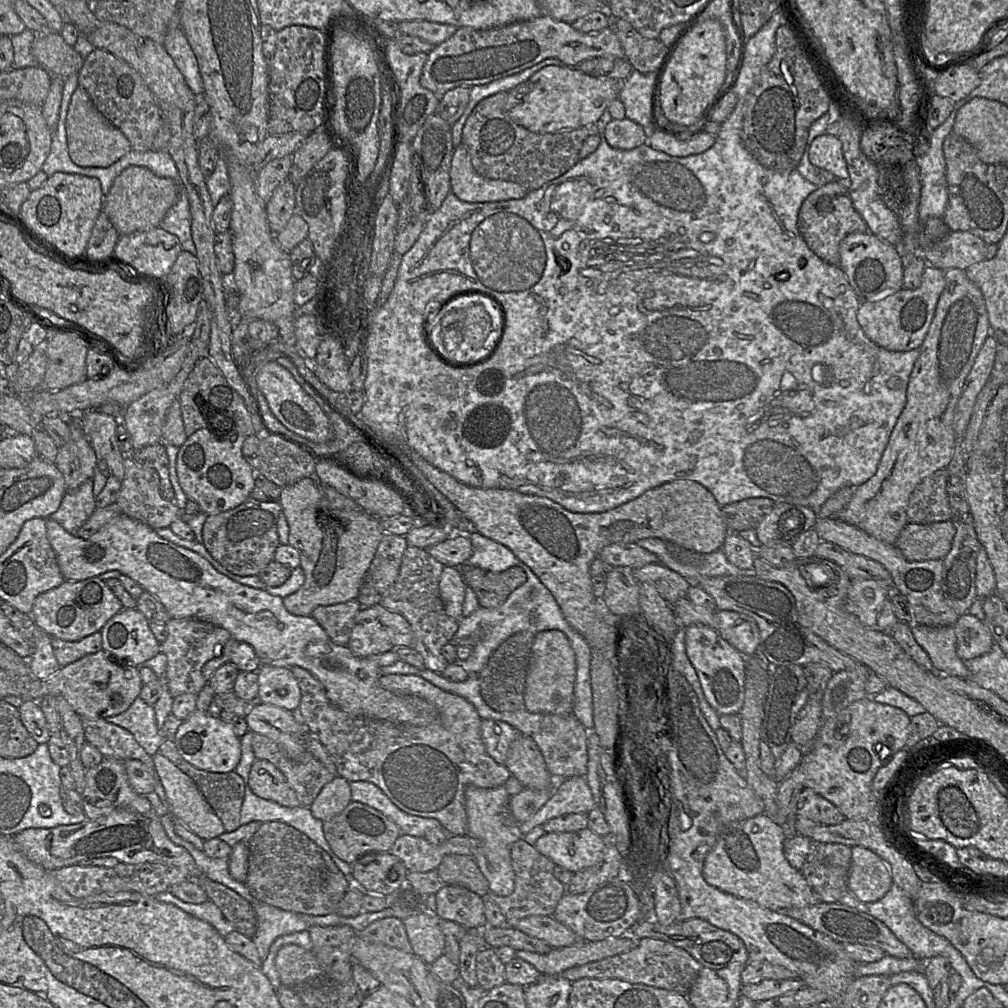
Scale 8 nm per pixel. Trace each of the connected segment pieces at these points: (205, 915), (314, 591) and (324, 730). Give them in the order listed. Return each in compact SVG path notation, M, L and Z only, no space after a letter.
M169 891L161 892L154 897L159 902L172 904L189 915L209 923L222 937L235 931L234 926L225 919L221 910L211 900L200 904L187 903L180 900Z
M315 477L282 487L279 502L289 525L288 543L299 552L300 567L305 574L304 584L283 598L287 611L310 616L318 606L356 600L384 534L379 518L364 510L335 508Z
M299 666L288 668L296 678L301 692L298 718L306 725L307 731L318 737L331 755L336 765L337 775L349 782L367 781L373 783L407 814L436 819L450 834L466 835L467 815L464 798L466 786L495 788L503 785L511 776L505 764L497 763L487 753L481 736L482 719L475 707L463 697L444 691L419 675L381 675L379 684L385 690L396 694L415 695L434 705L439 711L439 717L434 723L427 726L399 724L348 714L330 703L324 686L309 671Z

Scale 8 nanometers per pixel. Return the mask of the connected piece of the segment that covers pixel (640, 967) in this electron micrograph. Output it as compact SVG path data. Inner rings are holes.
M643 938L628 952L569 968L559 976L571 982L582 978L619 979L686 994L701 968L701 964L684 949L660 939Z

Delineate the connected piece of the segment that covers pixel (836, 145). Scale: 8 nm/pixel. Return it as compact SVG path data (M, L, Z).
M823 134L816 137L810 144L808 157L815 168L831 172L836 180L849 180L842 144L837 136Z

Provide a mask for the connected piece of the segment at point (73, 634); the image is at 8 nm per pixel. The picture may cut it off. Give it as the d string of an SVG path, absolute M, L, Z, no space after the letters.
M99 577L79 581L64 580L59 586L40 593L33 602L31 617L50 637L78 641L101 631L106 622L123 609L121 601Z

